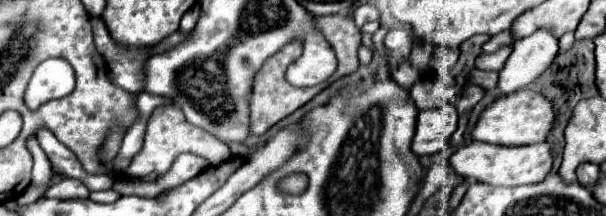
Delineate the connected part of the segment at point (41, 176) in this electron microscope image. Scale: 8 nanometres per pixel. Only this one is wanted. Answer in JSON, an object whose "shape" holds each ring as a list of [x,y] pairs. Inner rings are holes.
{"shape":[[[35,136],[27,138],[27,148],[31,152],[31,156],[35,158],[35,166],[33,166],[33,184],[47,184],[49,176],[51,176],[51,162],[45,156],[45,152],[41,150],[39,142]]]}

